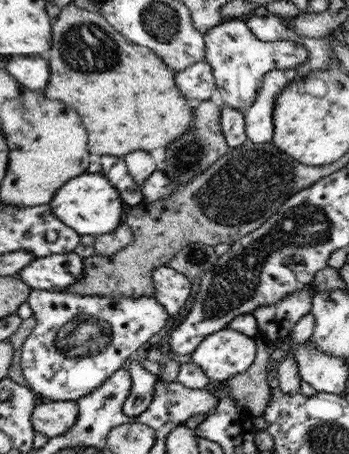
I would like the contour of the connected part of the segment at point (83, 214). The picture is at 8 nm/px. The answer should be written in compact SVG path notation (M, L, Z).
M87 172L67 181L55 193L50 202L53 214L80 235L96 237L115 230L123 223L128 210L120 192L101 173Z

